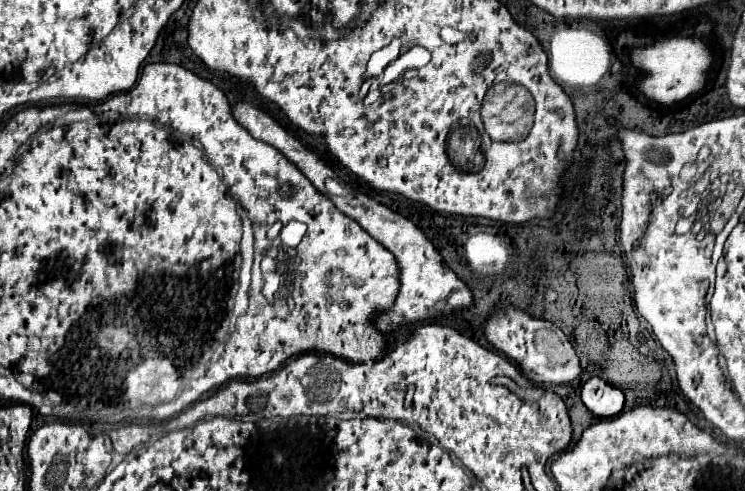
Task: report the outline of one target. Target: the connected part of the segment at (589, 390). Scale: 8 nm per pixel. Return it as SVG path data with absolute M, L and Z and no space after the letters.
M590 377L582 385L582 403L598 417L614 417L624 407L624 393L600 377Z

